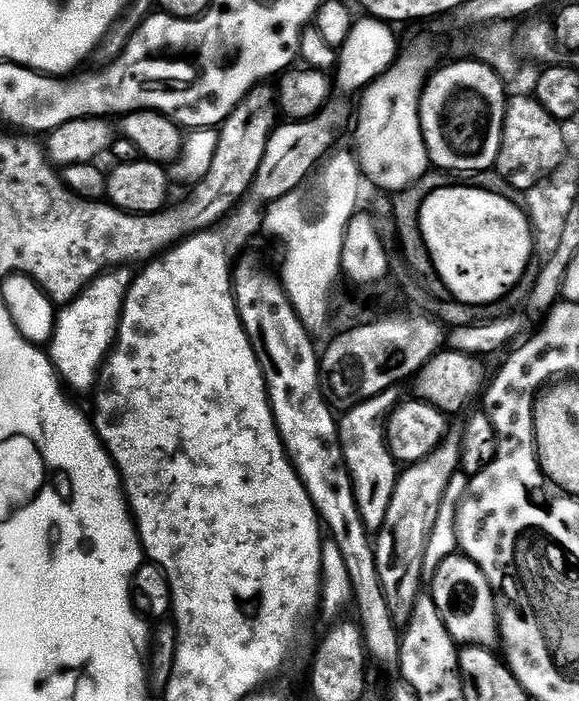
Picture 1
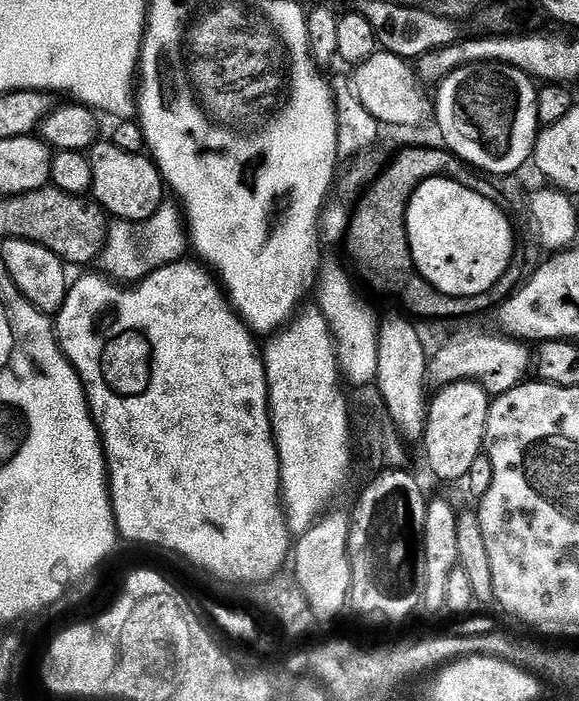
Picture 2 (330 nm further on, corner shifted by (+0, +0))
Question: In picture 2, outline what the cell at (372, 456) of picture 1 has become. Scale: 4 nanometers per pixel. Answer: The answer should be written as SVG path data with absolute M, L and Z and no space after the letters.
M460 328L430 360L430 376L437 385L455 384L457 380L482 382L489 397L506 394L529 379L534 368L534 352L525 341L509 334L483 332L480 328Z

